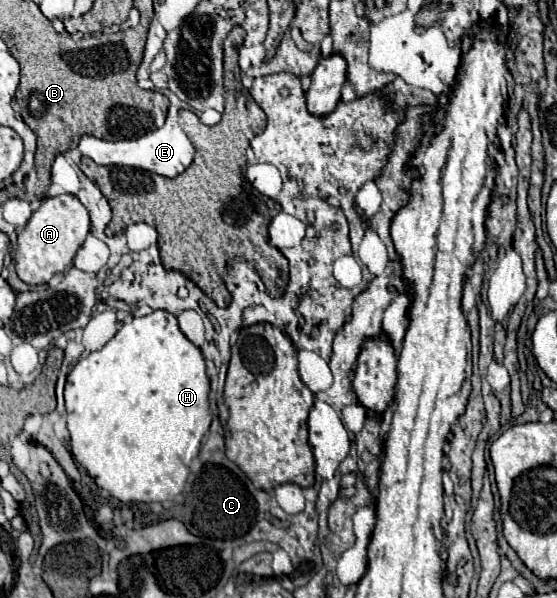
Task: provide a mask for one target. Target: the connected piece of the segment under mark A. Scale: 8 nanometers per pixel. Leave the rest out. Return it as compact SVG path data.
M58 195L42 201L32 213L24 231L18 235L16 247L16 273L28 285L44 285L52 275L66 271L72 265L76 251L82 247L90 231L90 217L86 207L74 195Z

